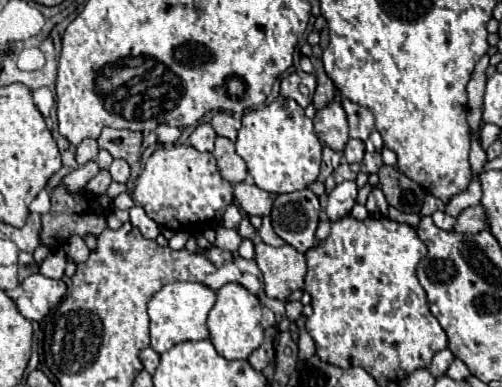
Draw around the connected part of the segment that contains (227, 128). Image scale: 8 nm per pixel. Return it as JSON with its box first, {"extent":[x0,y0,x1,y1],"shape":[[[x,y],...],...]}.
{"extent":[211,112,241,142],"shape":[[[215,112],[211,126],[217,132],[217,136],[223,136],[223,138],[229,138],[235,142],[238,130],[241,128],[241,120],[235,119],[231,114],[225,112]]]}

